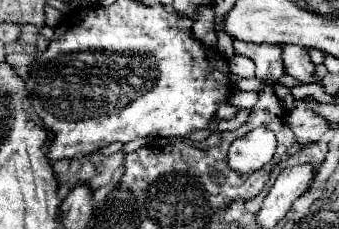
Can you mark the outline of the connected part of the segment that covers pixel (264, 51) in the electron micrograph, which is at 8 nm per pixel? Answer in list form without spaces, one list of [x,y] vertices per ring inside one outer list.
[[[233,39],[233,47],[237,53],[247,55],[257,65],[257,77],[279,79],[283,77],[283,61],[281,61],[281,45],[253,45]]]

